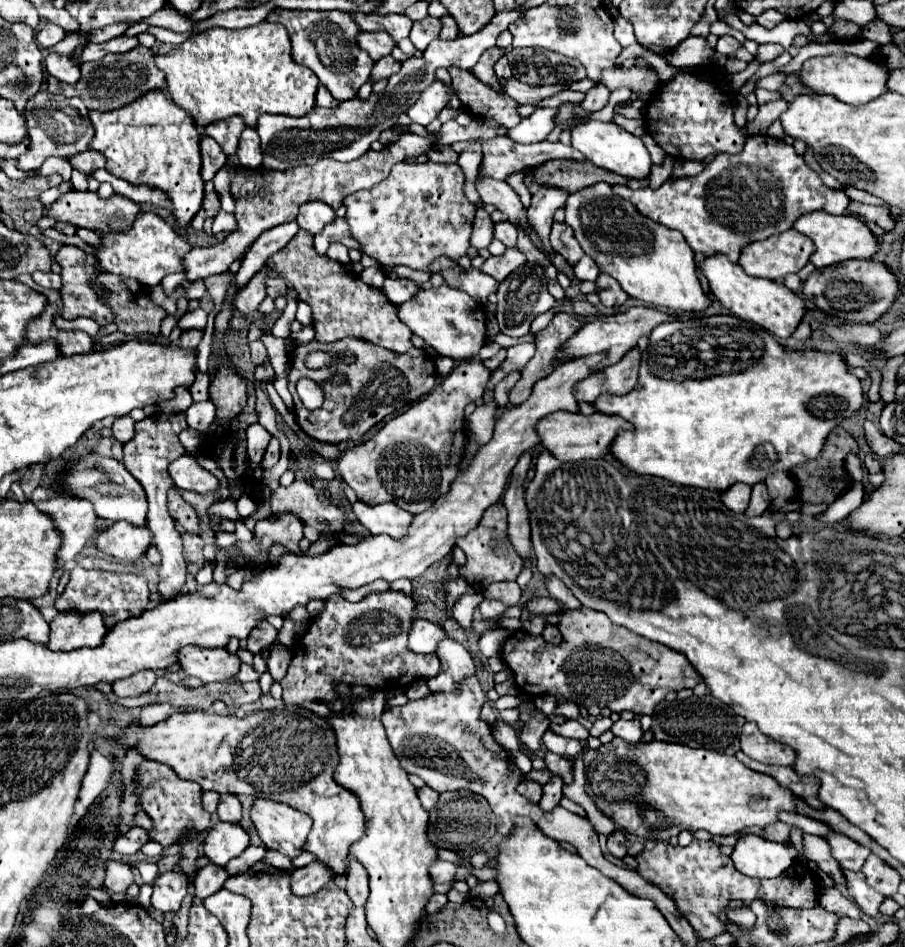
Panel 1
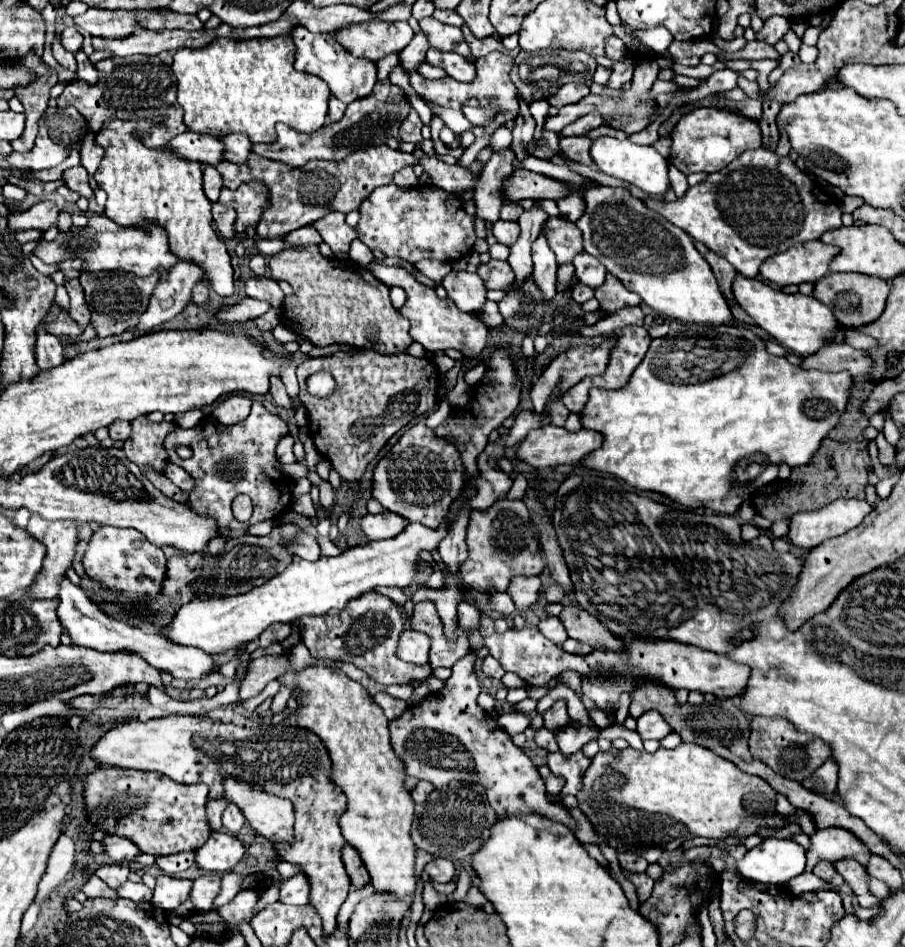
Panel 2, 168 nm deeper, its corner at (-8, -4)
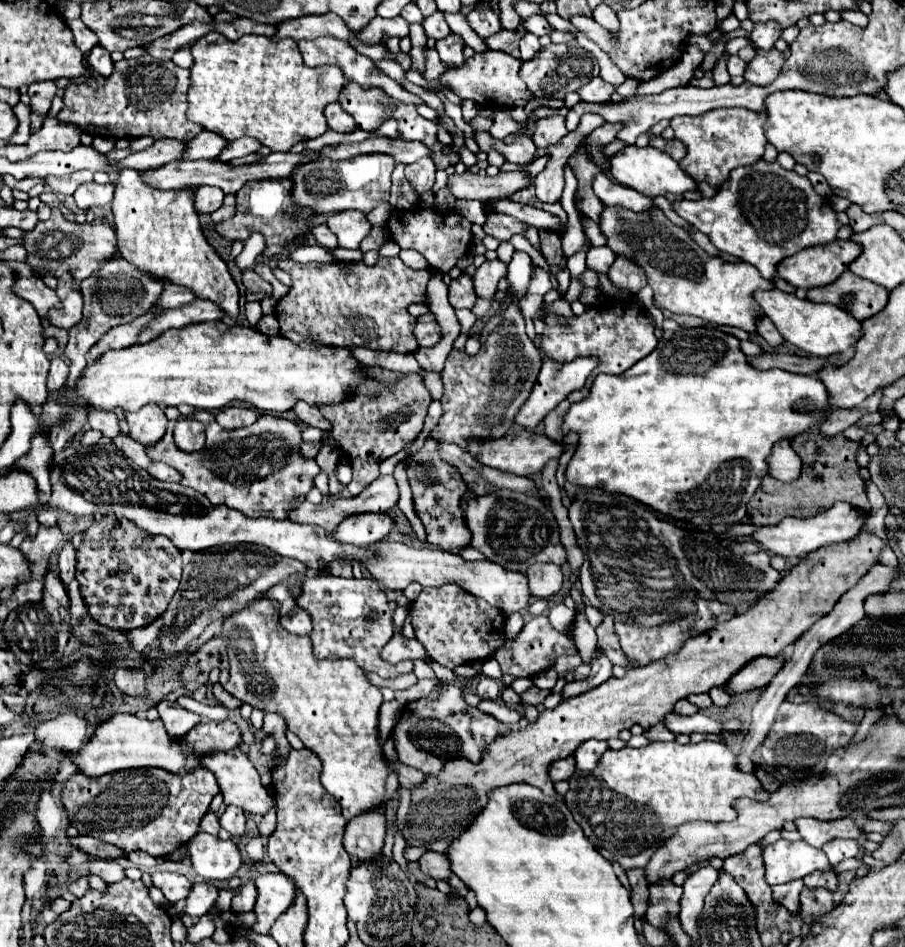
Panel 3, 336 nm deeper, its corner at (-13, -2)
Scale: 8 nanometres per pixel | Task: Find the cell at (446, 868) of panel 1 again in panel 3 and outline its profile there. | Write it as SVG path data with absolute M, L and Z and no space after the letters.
M427 851L421 855L419 869L433 879L447 879L451 875L447 857L443 853L433 853L433 851Z

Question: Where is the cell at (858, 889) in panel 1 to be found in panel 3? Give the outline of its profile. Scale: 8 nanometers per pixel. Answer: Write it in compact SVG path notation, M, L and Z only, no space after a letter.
M833 839L833 841L825 843L823 853L829 857L829 861L833 865L837 865L843 859L857 857L859 855L859 843L855 839Z

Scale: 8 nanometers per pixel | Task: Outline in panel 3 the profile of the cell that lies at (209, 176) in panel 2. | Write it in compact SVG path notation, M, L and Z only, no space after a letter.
M201 185L197 189L195 195L195 209L205 215L205 213L213 213L221 207L225 193L221 191L221 187L211 187L211 185Z

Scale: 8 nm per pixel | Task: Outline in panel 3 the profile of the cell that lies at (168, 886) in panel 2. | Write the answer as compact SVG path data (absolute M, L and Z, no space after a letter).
M155 871L151 875L151 885L161 889L161 893L167 897L169 903L177 903L179 899L185 899L191 889L191 881L187 877L167 871Z

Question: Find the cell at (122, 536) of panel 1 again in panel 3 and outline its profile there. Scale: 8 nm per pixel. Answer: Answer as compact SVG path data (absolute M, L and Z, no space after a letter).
M103 515L93 521L93 525L85 531L83 541L77 551L77 573L75 579L79 581L81 597L89 609L89 615L103 627L111 627L117 631L131 631L145 627L159 619L167 605L171 603L179 581L181 581L181 551L173 547L169 539L163 535L149 535L141 531L133 521L119 519L115 515Z

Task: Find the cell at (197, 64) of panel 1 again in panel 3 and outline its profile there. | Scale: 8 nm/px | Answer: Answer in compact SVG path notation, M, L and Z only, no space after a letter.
M207 33L191 45L195 65L191 67L191 87L187 91L187 119L199 123L207 131L221 135L227 141L243 135L257 139L271 151L289 151L303 139L315 139L327 131L323 109L339 99L345 87L345 75L337 65L307 67L293 39L273 43L269 37L243 35L237 41L225 39L221 33Z

